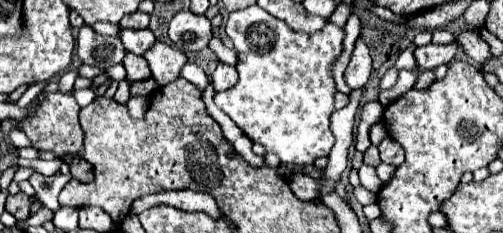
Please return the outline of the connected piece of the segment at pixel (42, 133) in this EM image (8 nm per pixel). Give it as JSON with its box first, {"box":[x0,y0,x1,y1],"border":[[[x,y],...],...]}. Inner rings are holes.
{"box":[18,92,84,156],"border":[[[40,92],[32,100],[30,106],[32,106],[32,114],[28,118],[22,118],[18,122],[18,126],[32,140],[34,148],[54,150],[58,156],[78,154],[82,150],[84,134],[82,134],[82,128],[80,128],[80,122],[78,122],[80,106],[70,92],[68,94],[64,94],[64,92]]]}

